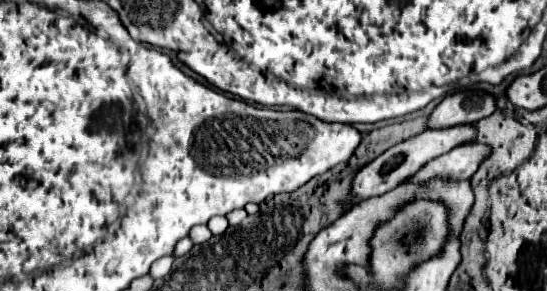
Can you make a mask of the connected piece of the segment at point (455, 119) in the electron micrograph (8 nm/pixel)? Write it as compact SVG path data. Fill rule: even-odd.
M467 89L445 97L429 115L427 129L447 129L481 121L495 111L495 99L489 93Z

